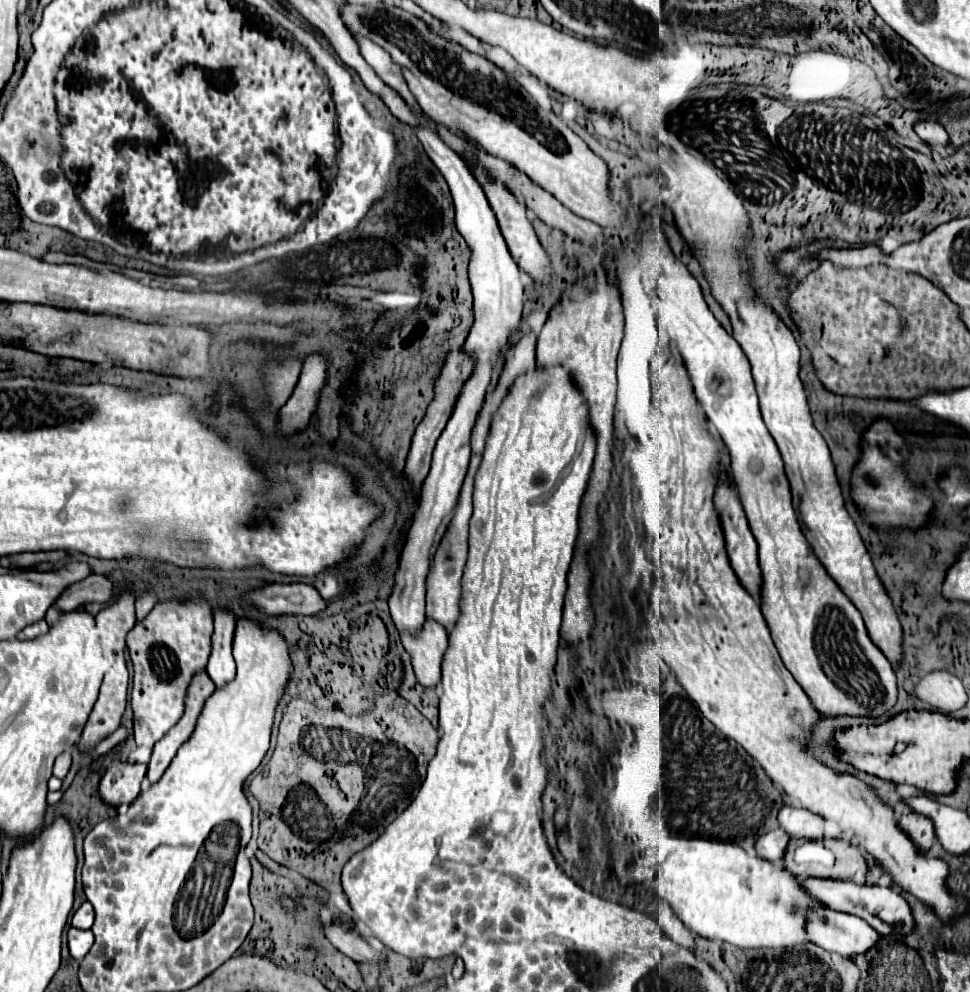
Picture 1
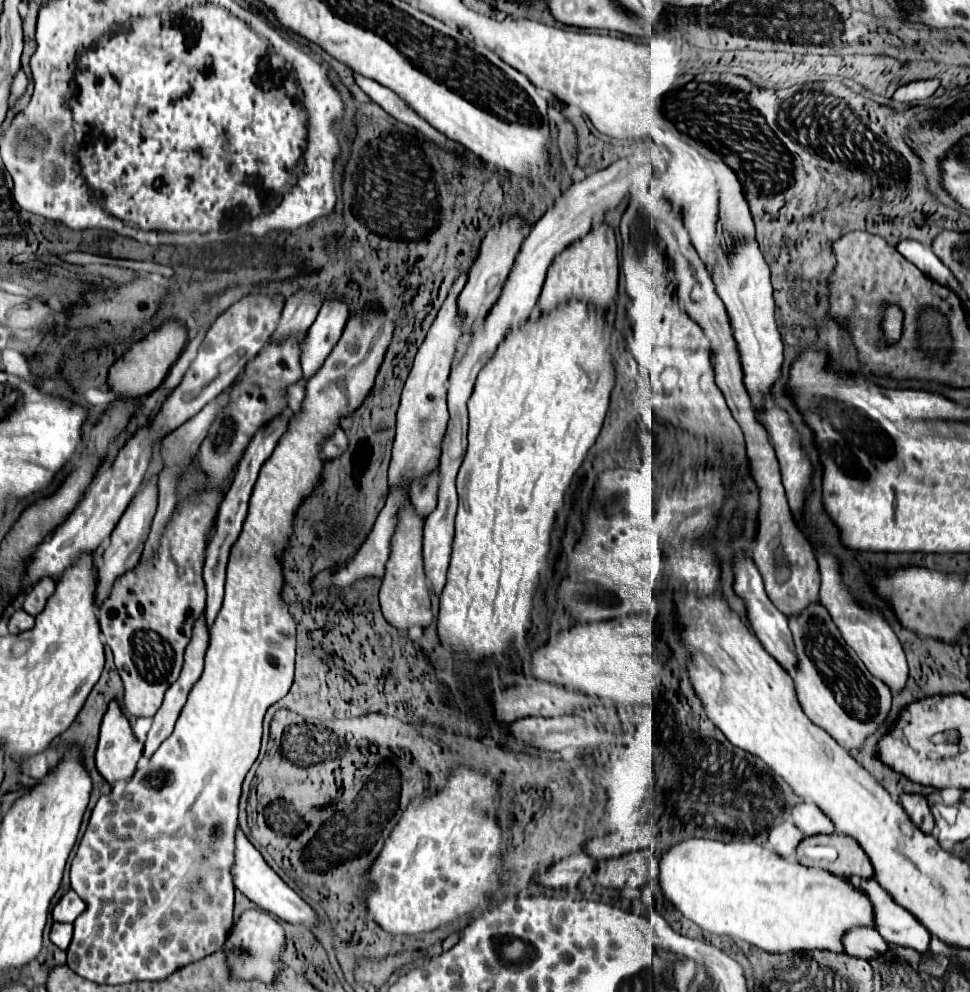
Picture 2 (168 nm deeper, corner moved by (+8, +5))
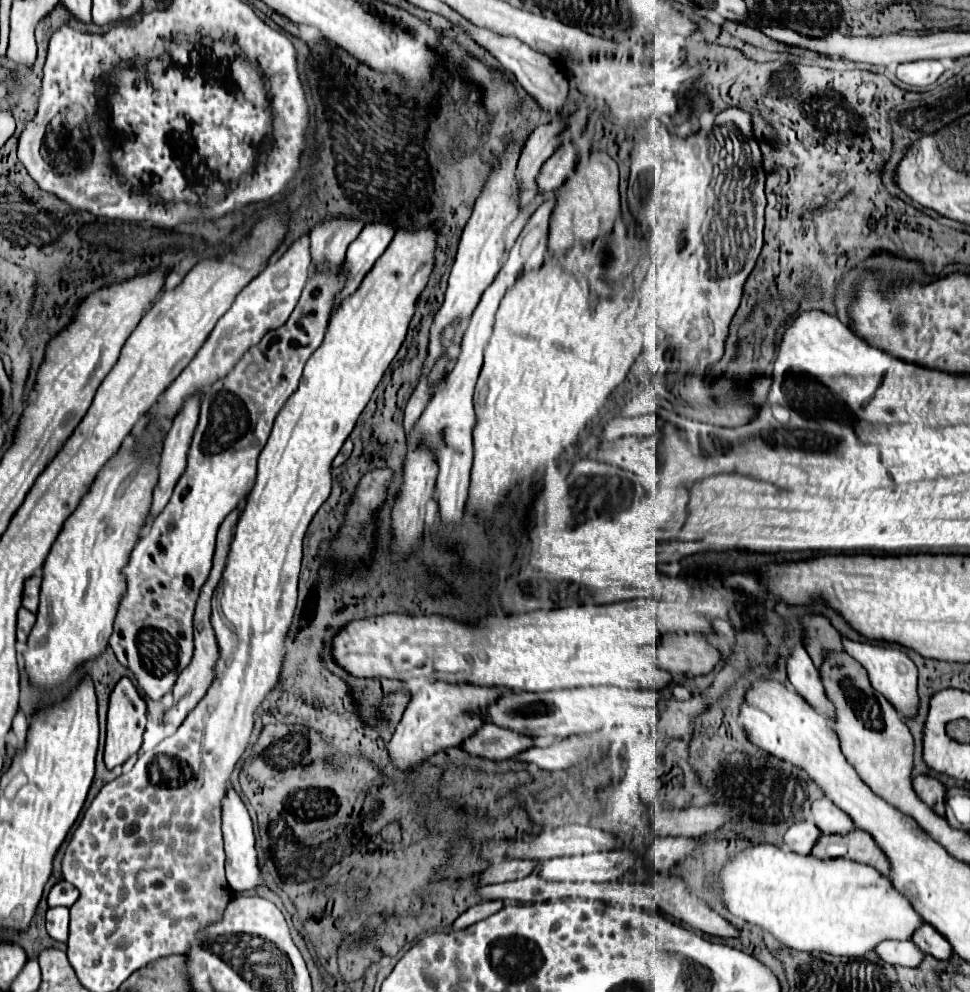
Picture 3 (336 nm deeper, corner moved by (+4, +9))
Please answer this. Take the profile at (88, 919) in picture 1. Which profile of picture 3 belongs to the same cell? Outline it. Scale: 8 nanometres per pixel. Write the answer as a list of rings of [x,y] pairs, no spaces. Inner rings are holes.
[[[60,880],[58,884],[54,884],[50,888],[50,894],[48,894],[48,906],[70,906],[78,900],[78,890],[66,882],[66,880]]]

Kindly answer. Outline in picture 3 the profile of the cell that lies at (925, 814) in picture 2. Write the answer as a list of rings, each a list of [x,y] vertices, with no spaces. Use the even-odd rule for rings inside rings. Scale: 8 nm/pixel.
[[[916,776],[914,778],[914,790],[918,796],[940,816],[944,816],[944,806],[946,806],[946,786],[932,776]]]

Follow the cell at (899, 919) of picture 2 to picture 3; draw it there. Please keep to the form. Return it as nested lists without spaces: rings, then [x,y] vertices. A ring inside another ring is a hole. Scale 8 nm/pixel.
[[[924,924],[916,934],[914,934],[914,944],[924,952],[924,954],[930,954],[938,960],[950,960],[952,956],[952,946],[950,942],[936,930],[932,928],[930,924]]]

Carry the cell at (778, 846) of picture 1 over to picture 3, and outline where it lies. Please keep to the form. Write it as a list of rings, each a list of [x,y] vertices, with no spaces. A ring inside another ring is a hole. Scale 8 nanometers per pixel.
[[[806,820],[806,822],[796,822],[794,826],[790,826],[790,830],[784,834],[784,842],[786,846],[796,852],[796,854],[802,854],[802,856],[808,856],[812,854],[812,848],[814,844],[818,842],[820,838],[820,830],[818,826],[812,822],[812,820]]]

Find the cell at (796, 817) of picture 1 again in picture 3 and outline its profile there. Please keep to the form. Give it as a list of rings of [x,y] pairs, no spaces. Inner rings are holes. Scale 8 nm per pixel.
[[[828,798],[814,802],[812,820],[820,826],[822,834],[848,834],[854,828],[850,816],[844,814],[844,810],[838,810],[838,806]]]

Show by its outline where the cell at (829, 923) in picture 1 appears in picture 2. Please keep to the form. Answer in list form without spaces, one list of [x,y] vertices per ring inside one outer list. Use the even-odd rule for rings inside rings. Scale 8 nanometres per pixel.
[[[866,926],[860,928],[852,928],[842,936],[842,948],[848,956],[856,956],[856,958],[874,958],[880,956],[884,952],[890,950],[890,944],[884,942],[884,938]]]

